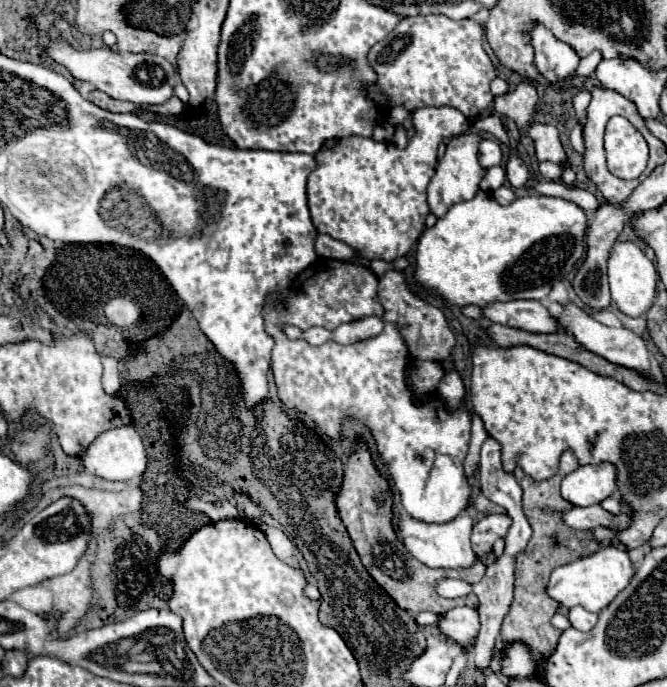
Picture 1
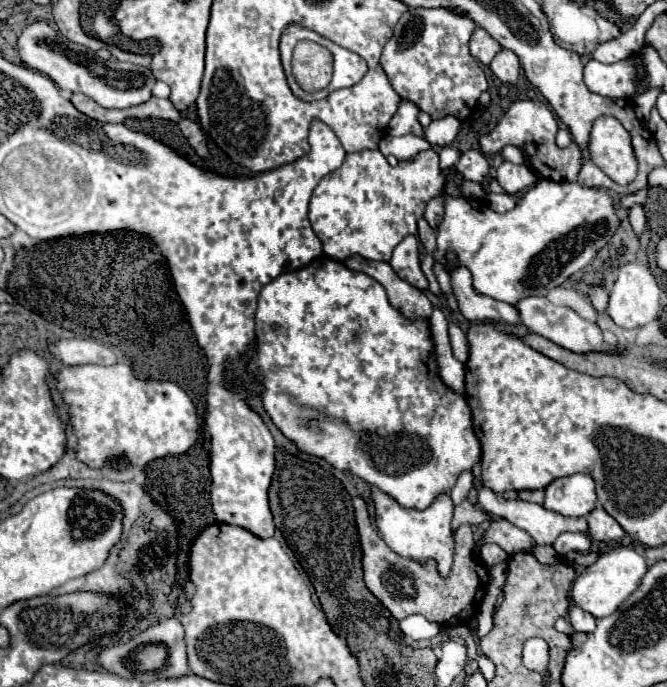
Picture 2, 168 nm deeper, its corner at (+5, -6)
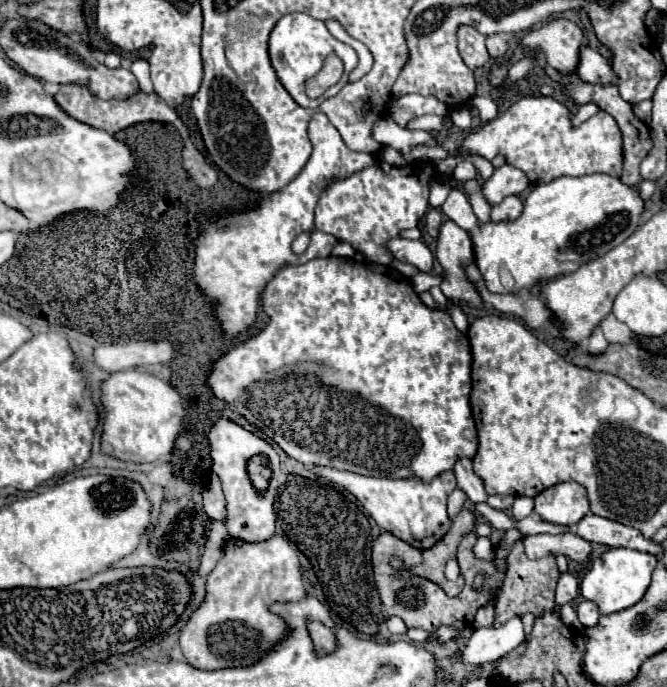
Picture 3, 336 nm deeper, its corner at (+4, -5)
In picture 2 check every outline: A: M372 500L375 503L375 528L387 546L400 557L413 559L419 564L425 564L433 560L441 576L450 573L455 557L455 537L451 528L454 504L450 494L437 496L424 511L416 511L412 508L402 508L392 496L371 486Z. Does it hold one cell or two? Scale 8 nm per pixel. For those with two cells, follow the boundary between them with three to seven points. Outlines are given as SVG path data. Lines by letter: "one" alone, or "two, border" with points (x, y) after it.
A: one

